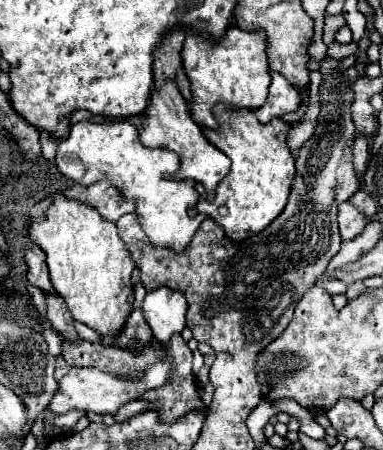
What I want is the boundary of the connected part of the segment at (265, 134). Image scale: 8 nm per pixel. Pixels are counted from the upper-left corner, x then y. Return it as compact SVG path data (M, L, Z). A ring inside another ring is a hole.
M217 104L213 113L219 128L203 128L209 142L231 158L231 172L217 186L215 200L199 200L197 208L199 212L211 216L219 226L223 226L227 238L245 240L267 228L283 212L295 178L295 160L287 146L287 136L291 130L289 122L273 118L269 124L261 124L251 110L233 112L224 104Z

